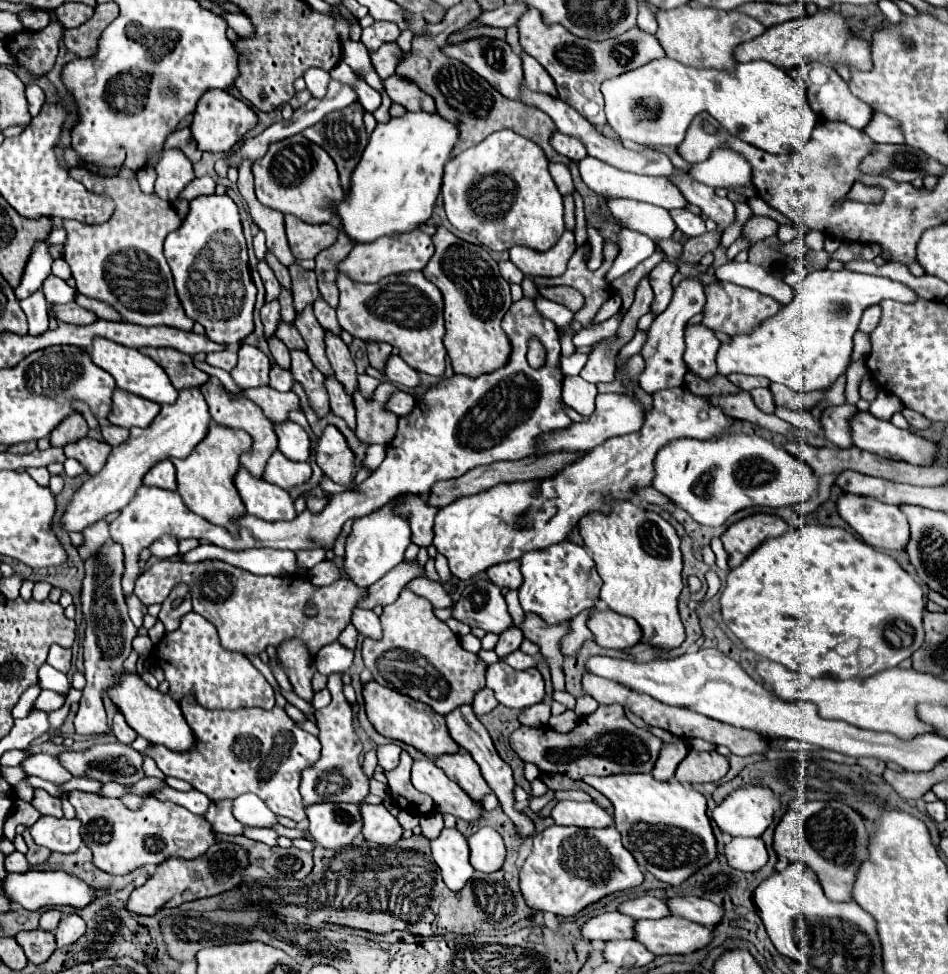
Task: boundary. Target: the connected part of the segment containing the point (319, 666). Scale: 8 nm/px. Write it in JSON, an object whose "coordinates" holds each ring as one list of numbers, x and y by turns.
{"coordinates":[[338,641,326,645,316,655,316,669,321,674,330,676,334,673,344,673,352,665,352,651,342,647]]}

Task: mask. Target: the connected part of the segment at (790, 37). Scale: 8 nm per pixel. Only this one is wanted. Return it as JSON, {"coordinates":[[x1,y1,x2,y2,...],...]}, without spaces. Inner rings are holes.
{"coordinates":[[818,11,814,15,806,15,800,19,790,19,784,23,778,23,776,27,768,27,760,37,754,41,748,41,734,51,734,59,738,63,744,61,756,61,764,59,780,69,792,69,804,63,824,63,830,67,836,65,846,65,848,69,860,69,860,71,870,71,872,69,872,59,870,59,870,43,862,37,852,37,850,35,850,25,848,21,836,13,836,11]]}

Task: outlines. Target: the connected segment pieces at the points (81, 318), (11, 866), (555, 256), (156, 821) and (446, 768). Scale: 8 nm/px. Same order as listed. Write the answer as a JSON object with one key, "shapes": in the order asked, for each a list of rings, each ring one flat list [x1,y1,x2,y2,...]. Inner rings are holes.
{"shapes":[[[72,301,72,303,58,305,58,307,56,307,56,319,58,319,58,321,64,321,64,323,72,323,72,325,88,325,88,323,96,321,98,317,96,317,92,311,82,309,80,305,76,305,76,303]],[[14,851,12,855,6,857,6,869,8,869,10,873,24,873,24,871,30,871,32,865,26,861,26,857,24,857,22,853]],[[566,231,562,239,546,253,532,251,528,247,512,247,510,249,510,261,526,275,526,277,558,277,566,271,568,259,572,257,576,245,574,245,574,233]],[[70,791,68,801,76,807,76,817,82,821,82,839,94,853,94,865,112,875,124,875,144,865,160,865,170,857,196,859,204,855,204,851,208,851,208,847,214,843,212,825,204,817,194,815,186,807,180,807,170,801,158,801,150,797,138,811,126,809,120,799,106,799,96,793,82,793,82,791]],[[460,748,457,753,452,753,452,755,436,757,436,765,452,781,456,781,474,801,482,801,484,795,492,792,480,773,478,764,465,749]]]}

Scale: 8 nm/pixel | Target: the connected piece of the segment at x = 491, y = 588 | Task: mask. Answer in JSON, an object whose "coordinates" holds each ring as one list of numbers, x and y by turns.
{"coordinates":[[476,577,466,585,452,609,452,617,468,627,480,627,496,635,514,625,500,589,484,577]]}

